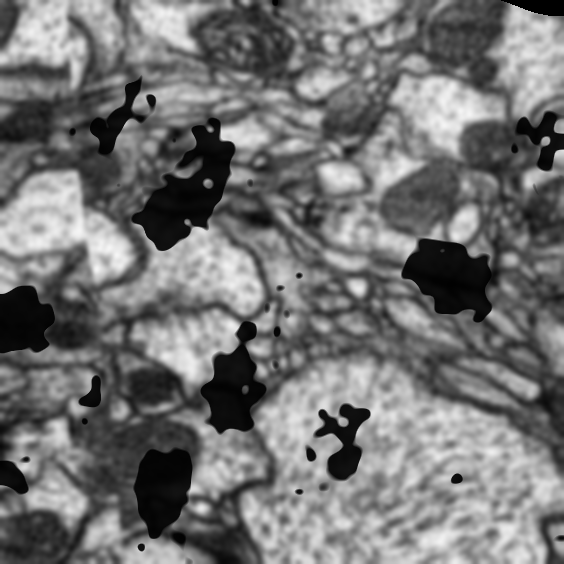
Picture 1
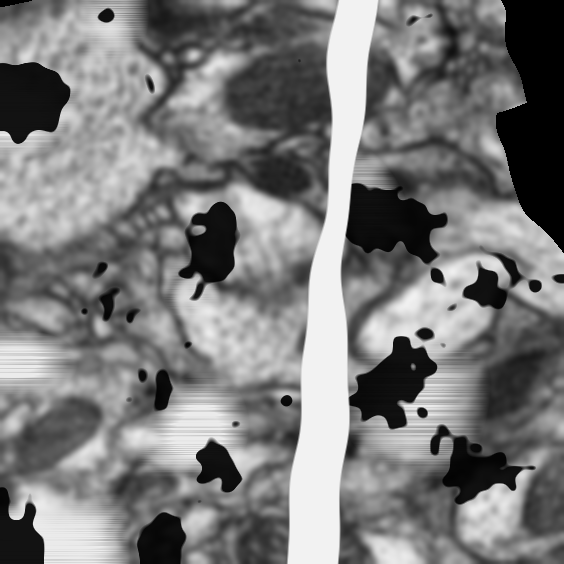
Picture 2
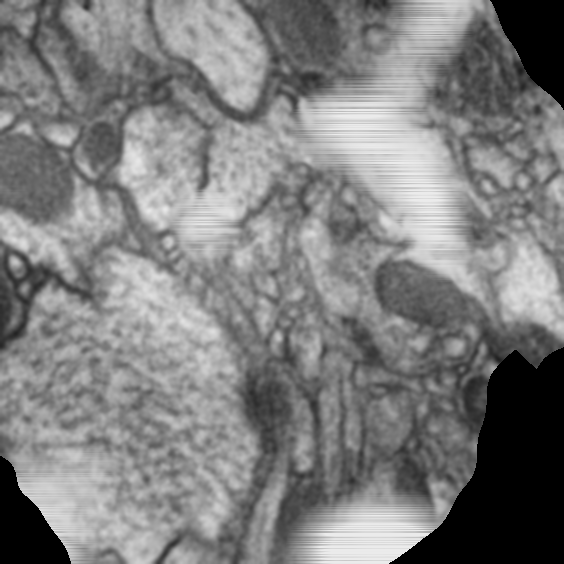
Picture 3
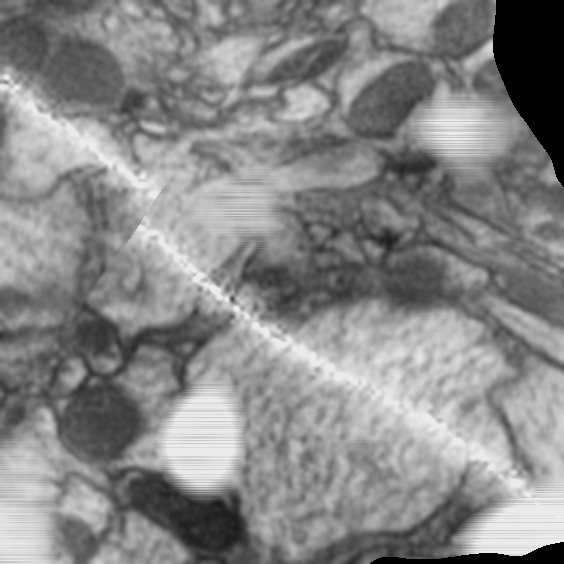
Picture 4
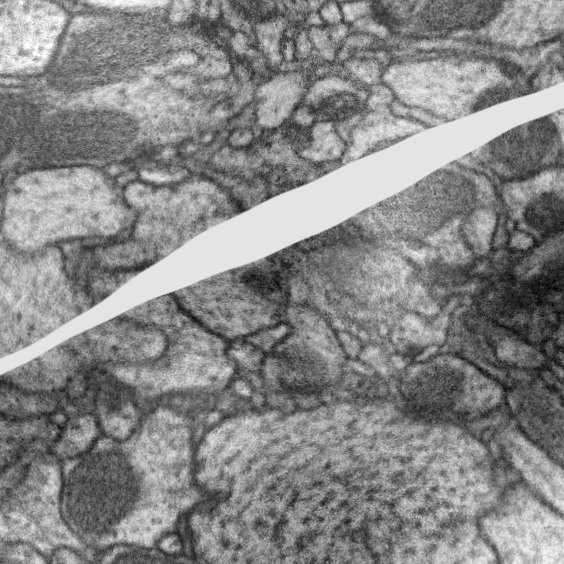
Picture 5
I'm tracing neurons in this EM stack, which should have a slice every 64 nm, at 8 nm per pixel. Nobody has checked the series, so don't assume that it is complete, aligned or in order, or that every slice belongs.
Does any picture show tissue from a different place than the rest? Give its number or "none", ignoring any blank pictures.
none

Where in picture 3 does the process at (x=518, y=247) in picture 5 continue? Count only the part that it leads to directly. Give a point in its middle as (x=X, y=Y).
(x=448, y=380)

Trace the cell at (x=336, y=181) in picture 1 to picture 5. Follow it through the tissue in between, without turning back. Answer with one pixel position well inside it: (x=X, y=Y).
(x=326, y=146)

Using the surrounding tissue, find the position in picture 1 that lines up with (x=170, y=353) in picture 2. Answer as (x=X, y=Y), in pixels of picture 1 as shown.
(x=279, y=250)

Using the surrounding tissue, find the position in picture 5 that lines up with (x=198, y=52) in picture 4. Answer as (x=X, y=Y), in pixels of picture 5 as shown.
(x=249, y=89)

